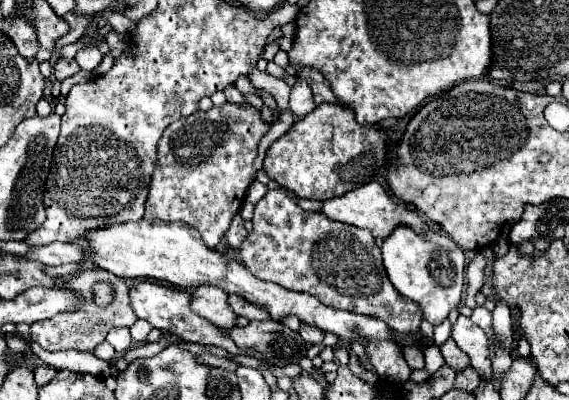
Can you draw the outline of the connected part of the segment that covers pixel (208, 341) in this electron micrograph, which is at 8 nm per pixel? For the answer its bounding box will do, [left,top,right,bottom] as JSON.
[130,281,240,355]

